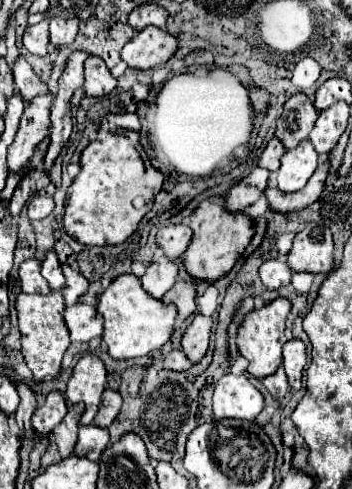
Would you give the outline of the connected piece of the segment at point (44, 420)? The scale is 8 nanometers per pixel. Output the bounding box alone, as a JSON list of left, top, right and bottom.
[32,392,66,436]

